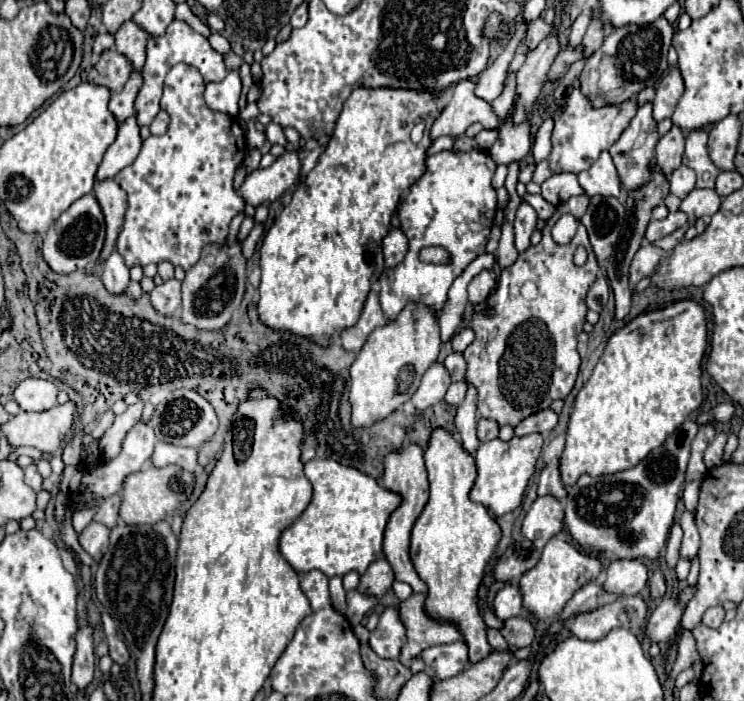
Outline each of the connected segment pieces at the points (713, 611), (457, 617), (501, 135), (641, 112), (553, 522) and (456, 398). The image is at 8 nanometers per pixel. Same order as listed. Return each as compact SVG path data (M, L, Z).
M710 607L710 609L704 613L704 617L702 617L702 623L704 623L706 627L712 627L712 629L720 627L722 621L724 621L724 609L722 609L722 607Z
M436 427L430 433L424 461L430 481L430 499L412 527L410 557L414 569L430 589L426 599L428 615L454 621L468 643L470 663L476 663L490 653L486 625L478 613L476 591L502 531L484 505L470 501L468 493L476 479L476 461L448 429Z
M516 103L510 107L504 125L498 131L496 143L492 145L492 149L488 149L490 157L496 163L504 163L504 165L512 161L522 161L532 147L530 115L528 115L528 123L512 123L512 111L516 111Z
M644 103L638 107L620 139L610 147L610 155L626 191L634 191L650 179L648 163L654 157L658 139L656 121L652 119L652 103Z
M542 495L532 503L524 519L522 533L538 549L542 549L554 535L558 535L564 529L562 517L564 517L562 501L552 495Z
M456 381L456 383L452 383L452 385L448 387L448 391L446 391L446 397L444 397L446 403L450 403L450 405L460 405L460 403L464 401L466 389L468 389L466 381Z

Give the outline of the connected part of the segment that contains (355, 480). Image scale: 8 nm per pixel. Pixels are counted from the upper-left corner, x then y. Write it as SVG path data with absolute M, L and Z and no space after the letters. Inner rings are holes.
M312 459L304 465L304 473L314 487L314 497L310 505L306 507L306 511L282 533L280 553L298 573L312 571L312 569L322 571L326 577L344 577L350 571L364 573L370 563L384 557L382 553L384 527L392 511L402 503L400 495L396 495L394 491L388 491L386 487L380 487L378 481L372 479L370 475L364 475L362 471L356 471L354 467L336 463L332 459Z

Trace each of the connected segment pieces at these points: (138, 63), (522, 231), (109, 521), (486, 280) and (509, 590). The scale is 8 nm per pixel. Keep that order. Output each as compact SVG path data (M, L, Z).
M130 19L128 23L124 23L120 27L120 31L114 37L116 37L116 49L120 53L124 53L132 61L134 69L142 69L144 67L144 59L146 59L148 33L138 23L134 23Z
M522 203L518 207L516 221L514 221L518 253L524 253L530 247L530 235L534 229L536 229L536 211L528 203Z
M112 495L98 505L94 521L104 523L108 529L112 529L118 521L118 509L120 509L120 495Z
M482 269L468 285L468 301L472 305L480 305L488 299L488 295L496 287L496 273L492 269Z
M504 585L494 599L494 611L498 619L510 619L522 613L522 595L520 589L512 587L512 585Z

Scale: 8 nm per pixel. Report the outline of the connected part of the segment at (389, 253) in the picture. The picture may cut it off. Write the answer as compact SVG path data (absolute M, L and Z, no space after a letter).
M392 229L384 241L382 241L382 247L384 247L384 261L386 261L386 267L394 267L398 265L404 255L408 253L408 239L406 235L400 231L400 229Z

